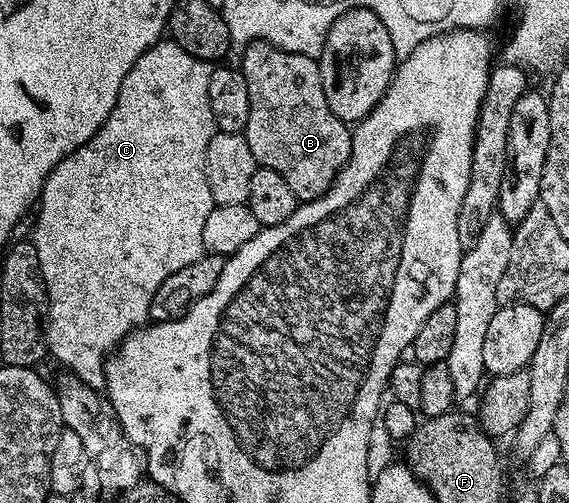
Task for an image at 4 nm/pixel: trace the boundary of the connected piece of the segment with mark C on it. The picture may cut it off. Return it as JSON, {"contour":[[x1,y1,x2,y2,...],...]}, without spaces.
{"contour":[[162,38,154,47,147,49,139,61,135,61,133,68,123,77,123,81,117,87,117,100,115,109,107,117,107,121,79,149,75,149,47,177,47,181,41,190,39,206,36,208,37,220,33,223,33,235,31,242,39,251,39,269,43,273,43,281,49,298,49,314,47,316,47,351,50,356,54,355,62,363,64,370,79,377,84,383,93,385,102,378,106,356,116,348,117,344,126,335,136,331,149,319,149,306,152,298,159,290,159,285,166,281,171,273,194,264,207,254,203,245,203,224,214,207,211,197,211,185,205,172,205,154,209,143,217,134,217,122,213,120,211,113,211,101,207,97,207,85,213,72,214,64,204,59,191,57,187,49,183,49,172,38]]}

